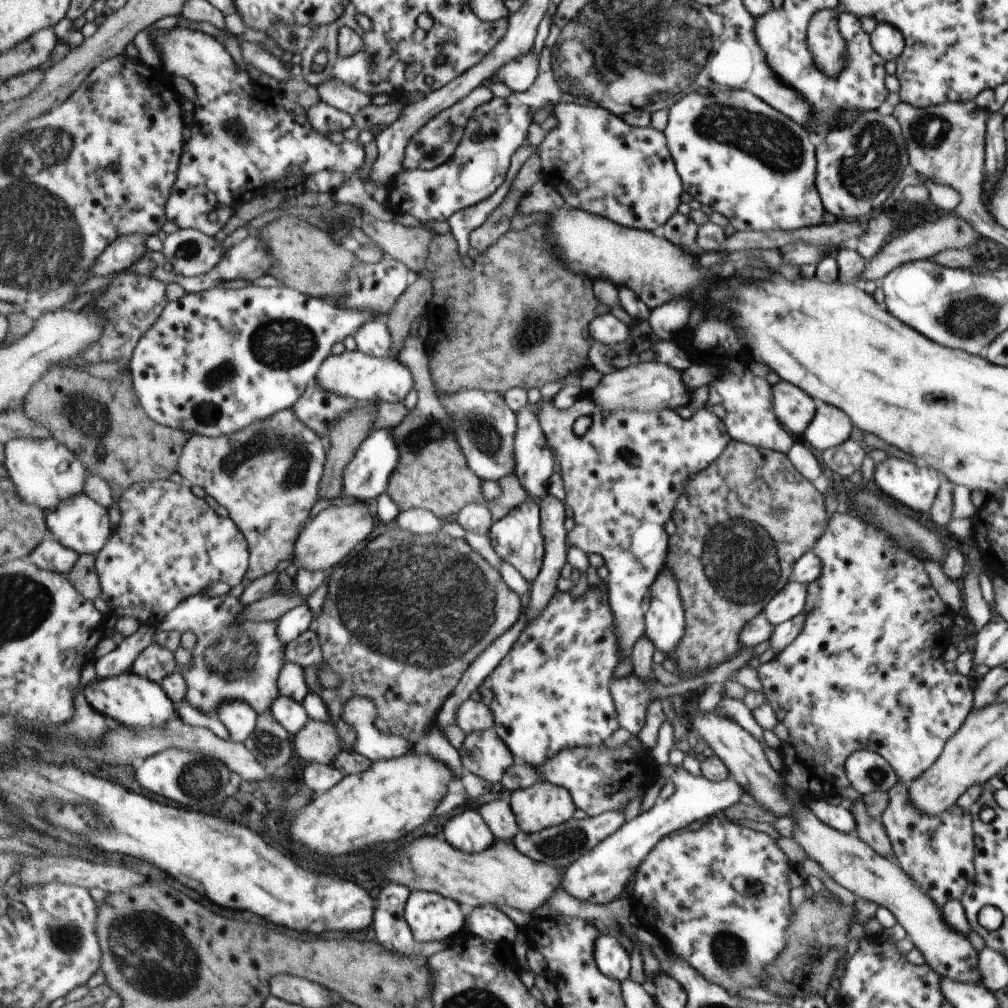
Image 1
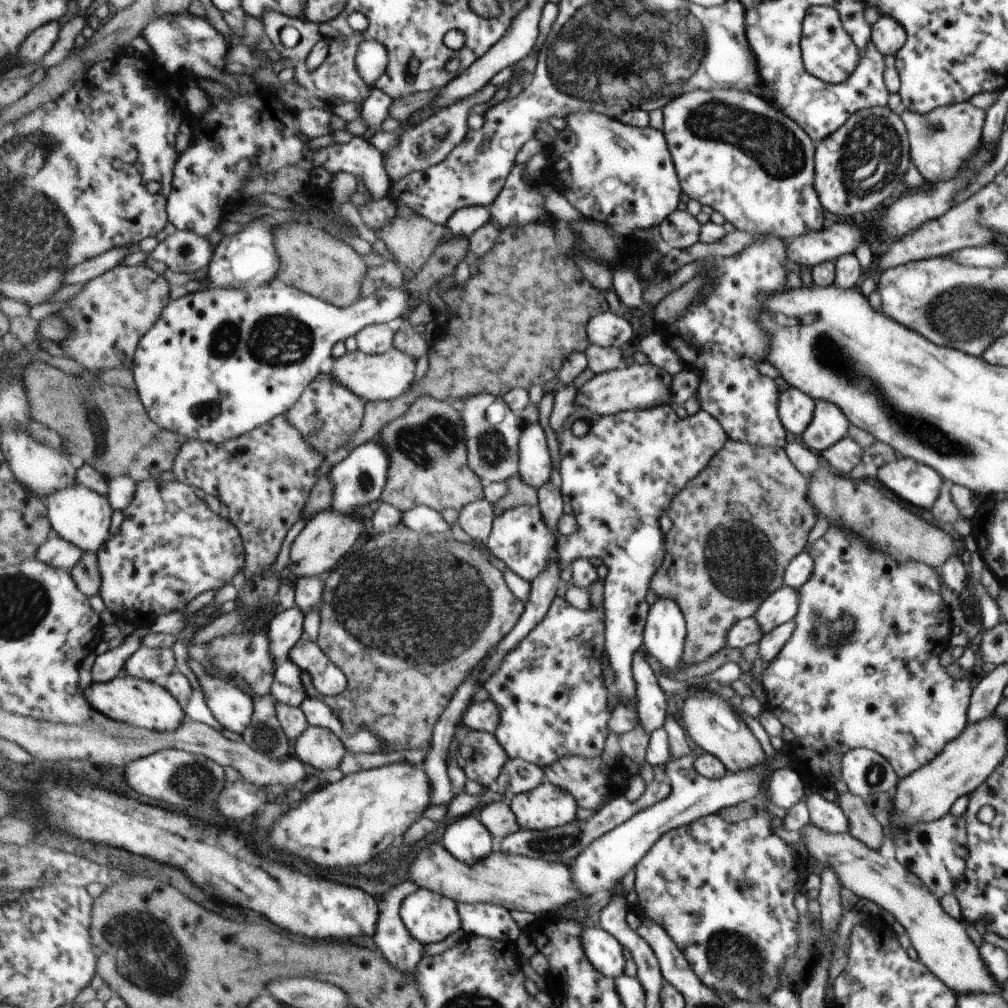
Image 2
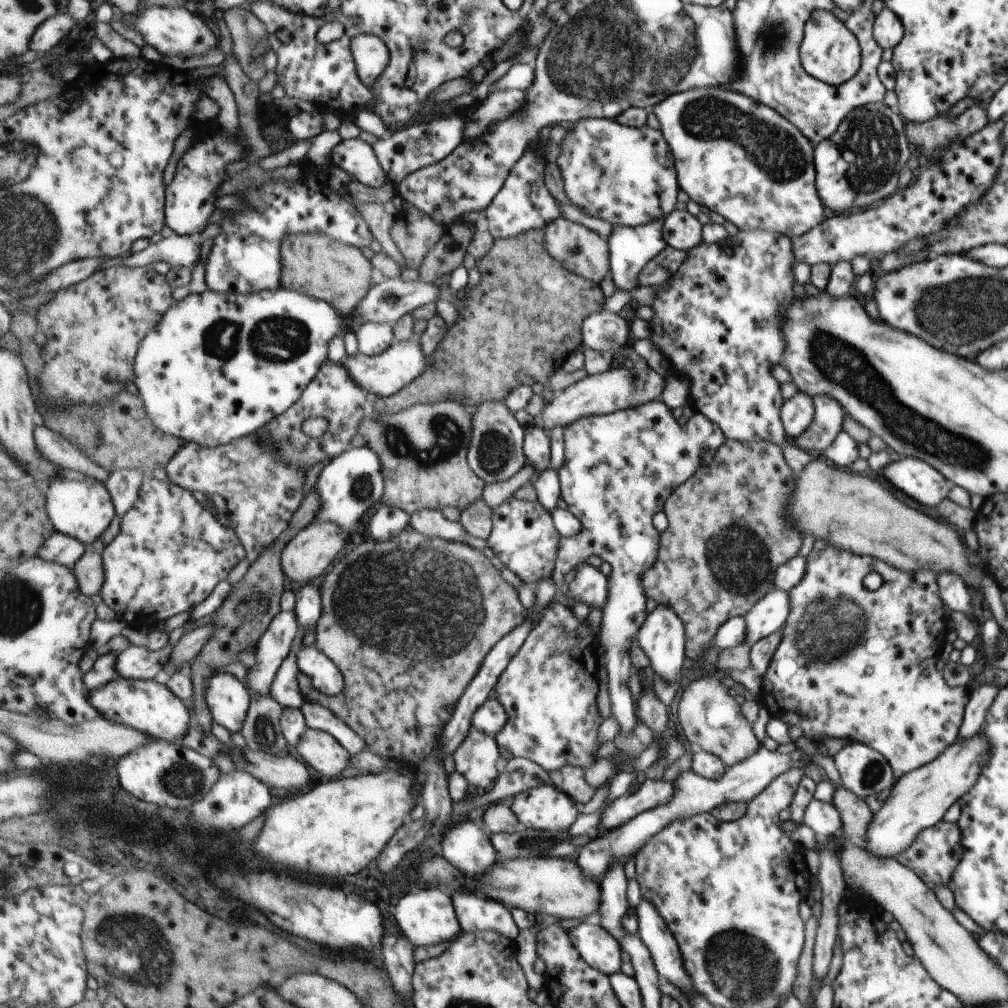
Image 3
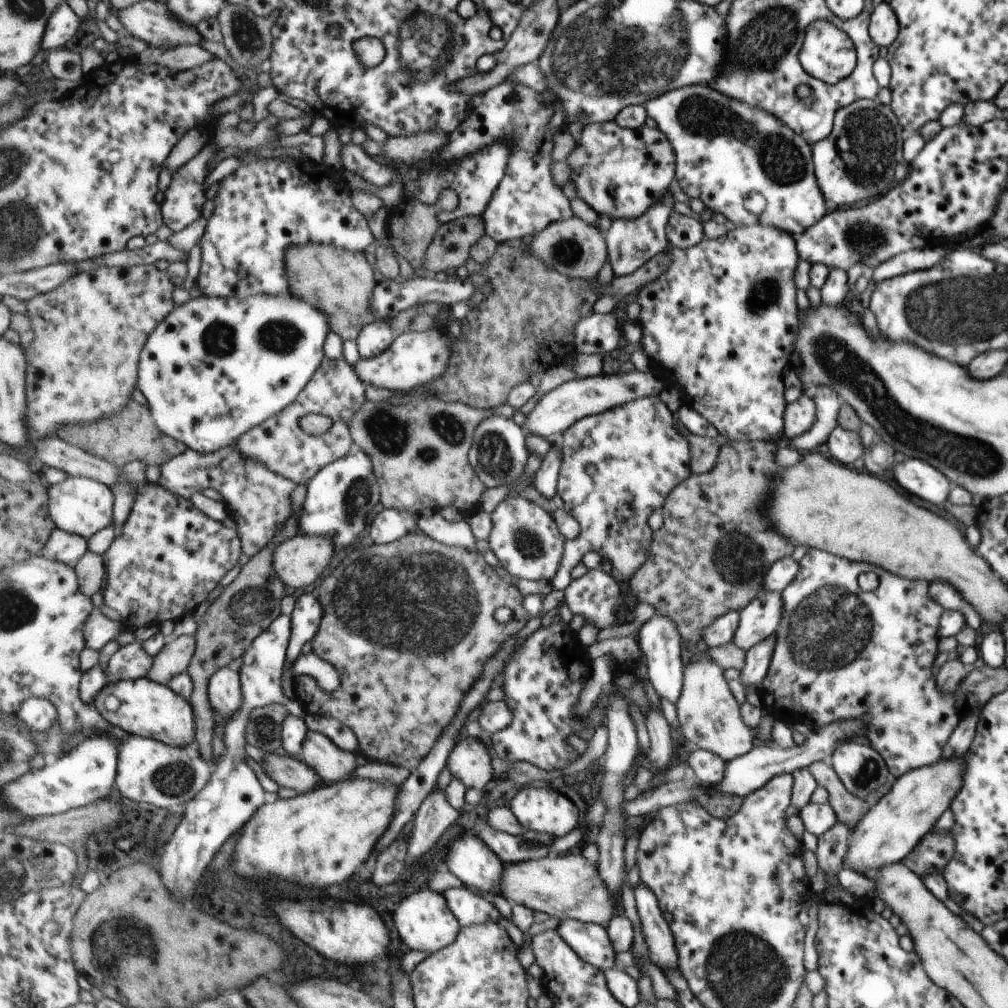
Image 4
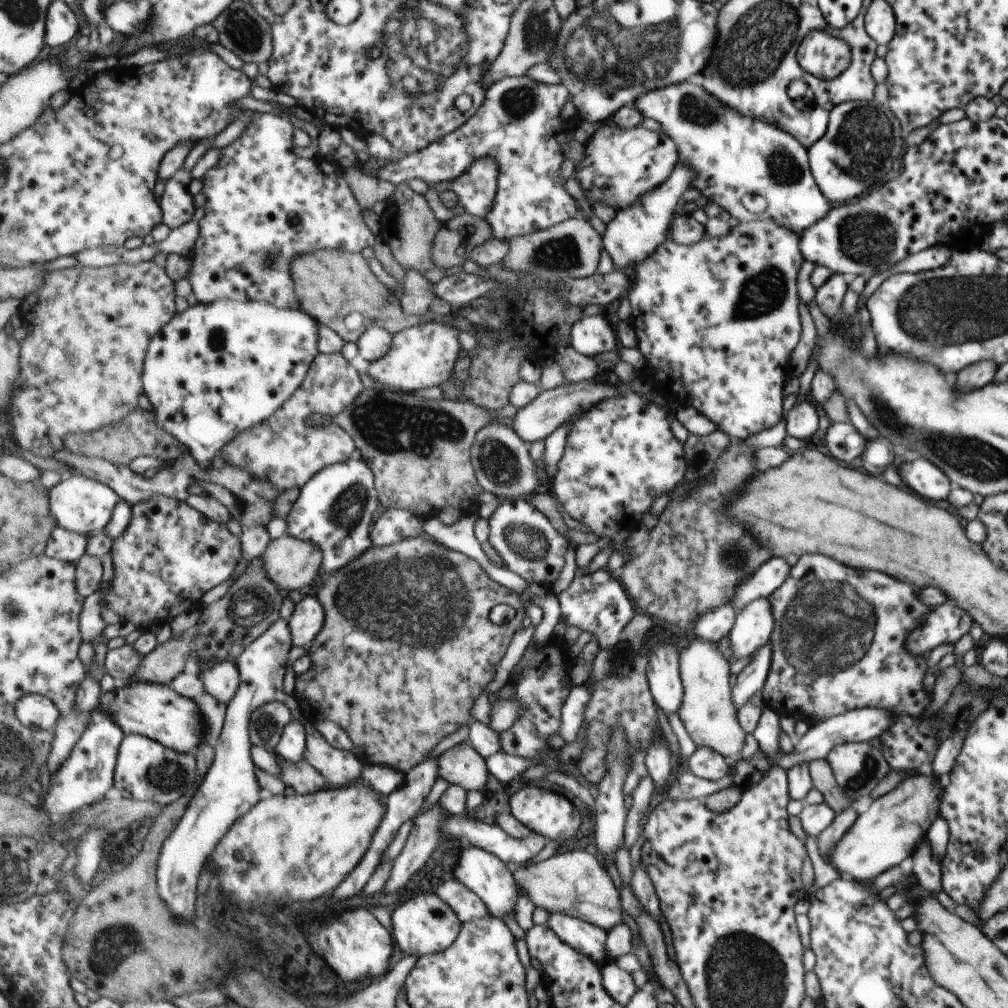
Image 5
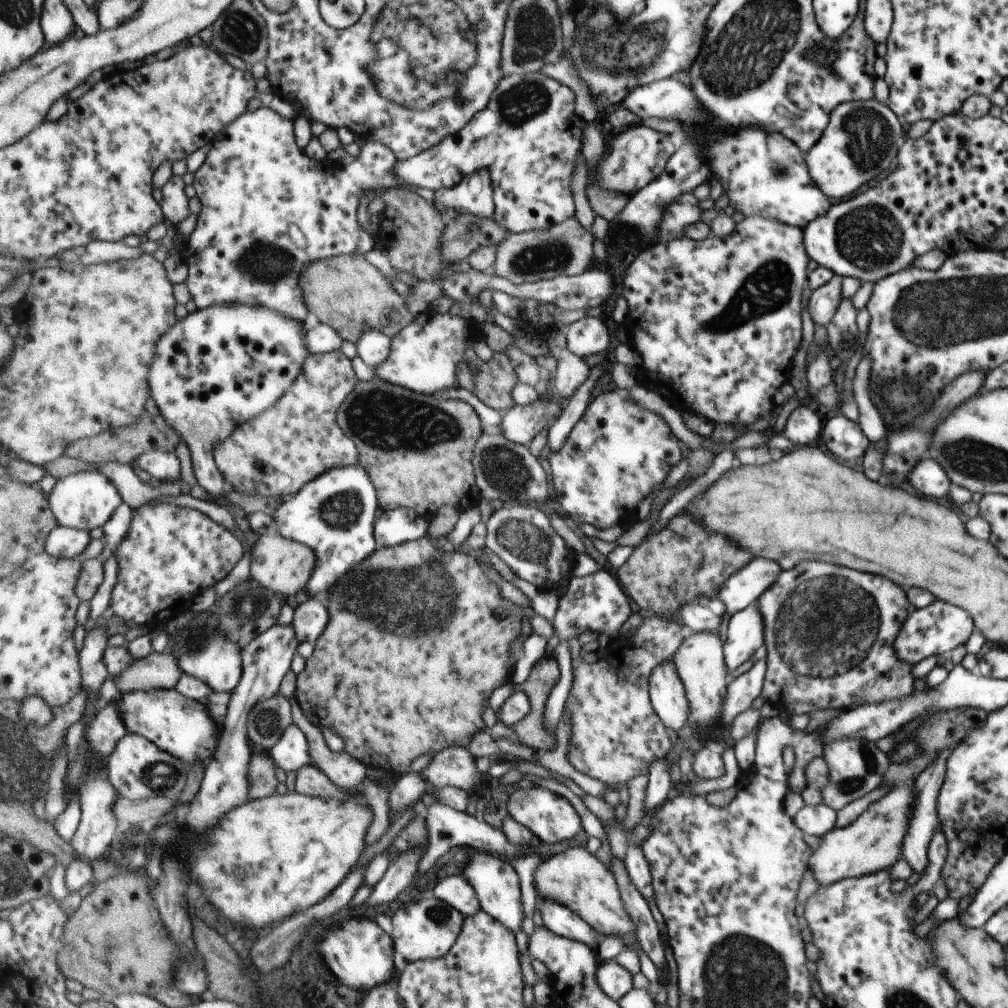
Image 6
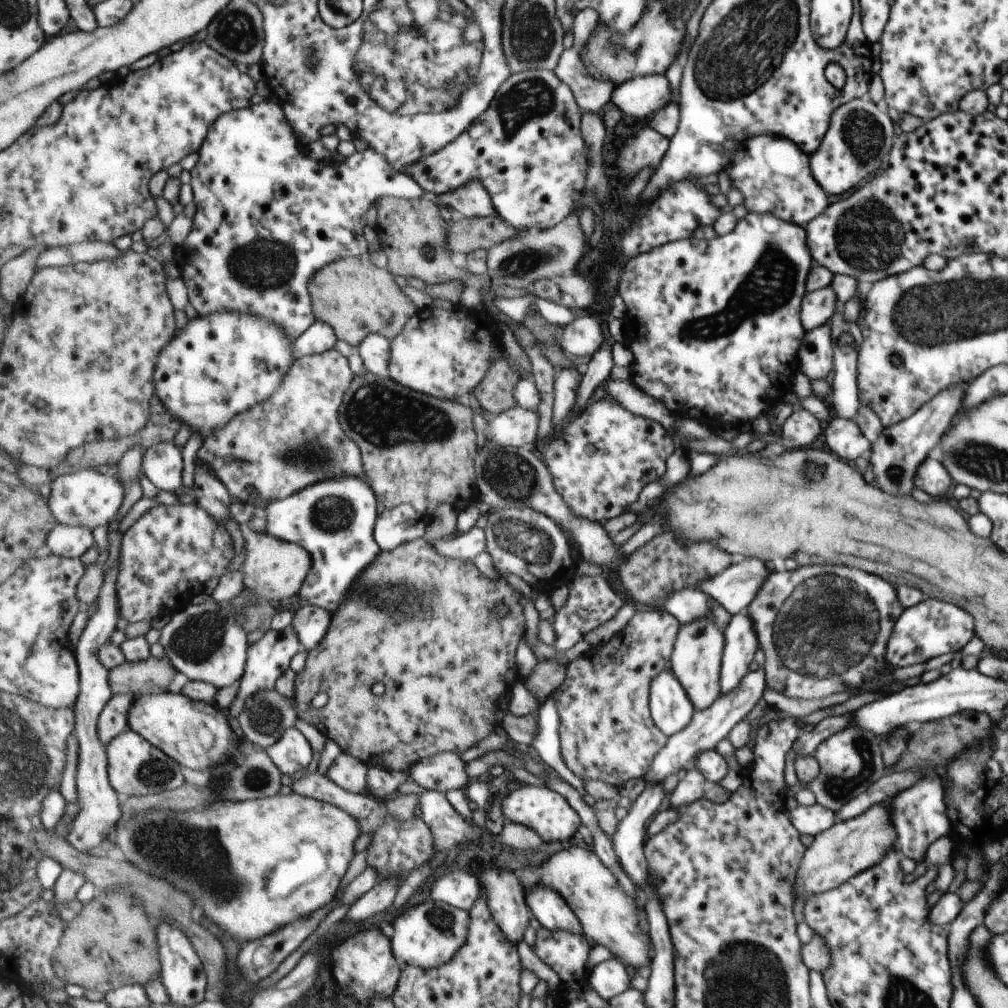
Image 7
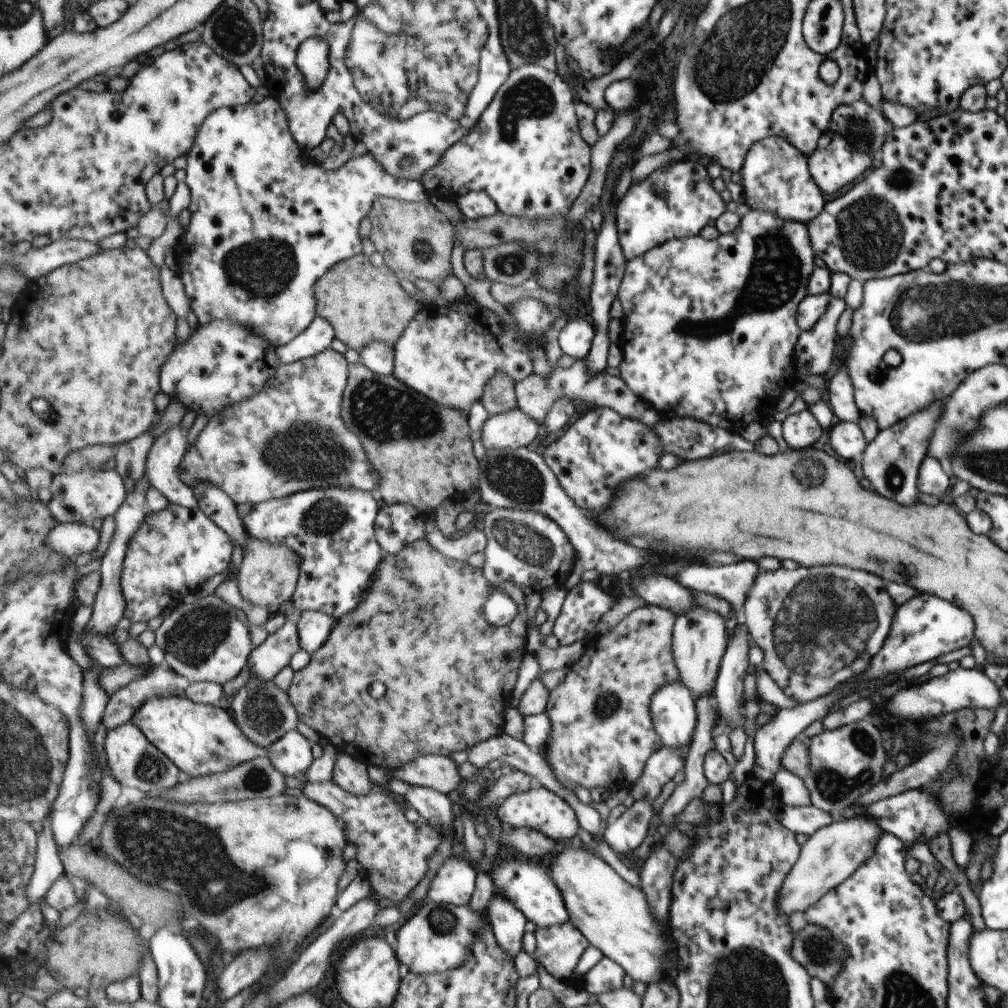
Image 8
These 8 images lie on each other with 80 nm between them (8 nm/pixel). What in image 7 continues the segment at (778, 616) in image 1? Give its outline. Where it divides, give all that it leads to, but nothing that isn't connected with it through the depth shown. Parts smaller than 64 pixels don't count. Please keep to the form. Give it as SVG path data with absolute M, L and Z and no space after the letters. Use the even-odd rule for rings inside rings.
M746 612L731 616L731 621L725 628L725 641L727 643L720 675L721 696L725 696L731 690L735 692L743 676L748 673L747 667L759 648L753 621Z

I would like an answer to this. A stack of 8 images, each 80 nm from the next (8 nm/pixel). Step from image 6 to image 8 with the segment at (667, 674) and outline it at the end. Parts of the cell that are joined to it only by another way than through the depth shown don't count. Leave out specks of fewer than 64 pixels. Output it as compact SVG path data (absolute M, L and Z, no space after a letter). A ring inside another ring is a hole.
M679 681L671 683L663 683L650 696L649 712L650 719L657 736L662 742L661 747L681 749L685 754L685 750L691 744L691 736L695 733L696 716L695 707L691 700L688 688Z

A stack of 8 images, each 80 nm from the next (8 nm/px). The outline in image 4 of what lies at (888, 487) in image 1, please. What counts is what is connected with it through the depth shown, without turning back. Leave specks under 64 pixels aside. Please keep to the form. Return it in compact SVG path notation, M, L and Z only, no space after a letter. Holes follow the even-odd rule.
M913 457L894 463L891 472L895 484L899 484L907 494L913 494L933 506L943 504L949 492L947 477L928 461Z

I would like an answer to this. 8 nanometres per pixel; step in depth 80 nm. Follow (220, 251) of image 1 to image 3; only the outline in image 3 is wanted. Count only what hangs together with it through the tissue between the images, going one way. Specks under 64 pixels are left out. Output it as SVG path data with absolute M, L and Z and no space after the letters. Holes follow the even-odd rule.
M173 233L171 236L149 245L147 250L138 253L131 253L129 256L123 257L126 257L126 259L123 260L121 265L127 265L128 267L133 268L152 266L155 262L163 260L168 262L173 269L187 267L192 270L197 262L199 262L199 258L201 258L201 246L193 240L192 235L180 235Z

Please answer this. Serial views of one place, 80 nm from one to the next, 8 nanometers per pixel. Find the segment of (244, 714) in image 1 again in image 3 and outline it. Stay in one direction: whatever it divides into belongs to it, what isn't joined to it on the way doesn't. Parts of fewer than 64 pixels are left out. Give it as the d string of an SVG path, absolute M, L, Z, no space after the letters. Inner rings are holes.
M222 672L211 676L206 688L206 701L215 722L231 733L243 730L251 696L235 676Z

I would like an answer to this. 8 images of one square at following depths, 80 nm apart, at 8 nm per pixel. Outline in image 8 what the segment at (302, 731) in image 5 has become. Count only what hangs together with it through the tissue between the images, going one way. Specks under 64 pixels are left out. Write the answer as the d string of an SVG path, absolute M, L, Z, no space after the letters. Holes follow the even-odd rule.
M297 729L289 731L267 748L271 762L285 776L307 774L313 764L313 744Z

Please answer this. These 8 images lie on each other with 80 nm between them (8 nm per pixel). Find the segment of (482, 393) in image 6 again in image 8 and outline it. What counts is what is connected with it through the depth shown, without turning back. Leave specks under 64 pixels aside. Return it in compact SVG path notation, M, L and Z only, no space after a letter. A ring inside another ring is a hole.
M497 375L489 382L483 398L480 400L490 415L498 415L516 409L516 380L507 375Z

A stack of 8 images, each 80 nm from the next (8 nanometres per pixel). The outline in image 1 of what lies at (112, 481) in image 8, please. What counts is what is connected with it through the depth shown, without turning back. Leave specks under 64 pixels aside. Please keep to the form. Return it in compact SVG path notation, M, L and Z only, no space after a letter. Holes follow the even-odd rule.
M80 494L68 503L63 503L55 511L47 513L49 532L67 548L75 550L80 555L98 555L114 532L114 526L109 518L107 507L97 504L93 498Z

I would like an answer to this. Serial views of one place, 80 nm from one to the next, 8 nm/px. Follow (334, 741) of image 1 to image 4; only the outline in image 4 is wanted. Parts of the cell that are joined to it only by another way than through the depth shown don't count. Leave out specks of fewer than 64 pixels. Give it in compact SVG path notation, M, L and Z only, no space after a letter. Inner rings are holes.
M314 730L307 733L301 754L324 784L353 778L354 770L359 766L357 753L343 750L331 738Z

